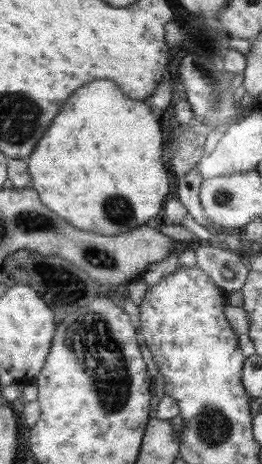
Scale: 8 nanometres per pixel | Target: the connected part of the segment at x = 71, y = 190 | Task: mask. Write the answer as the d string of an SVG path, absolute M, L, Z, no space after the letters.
M91 81L63 105L55 123L43 135L28 158L31 185L53 213L81 231L119 235L145 225L163 209L169 193L168 169L163 164L164 123L151 113L148 102L139 102L121 93L114 82Z

